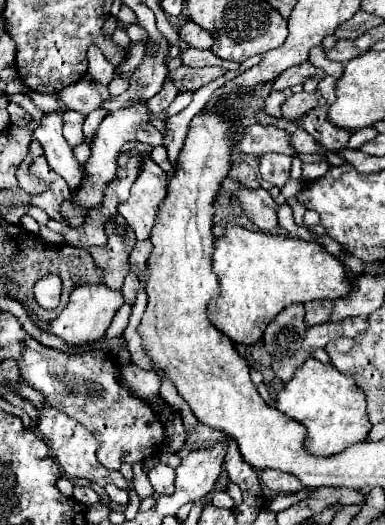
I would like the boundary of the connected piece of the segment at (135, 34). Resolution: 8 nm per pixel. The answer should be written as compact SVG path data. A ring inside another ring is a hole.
M117 20L117 25L124 27L126 33L128 33L128 37L130 37L130 41L132 43L138 43L138 41L144 41L144 37L148 35L142 27L138 27L138 25L124 25Z

